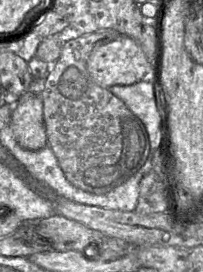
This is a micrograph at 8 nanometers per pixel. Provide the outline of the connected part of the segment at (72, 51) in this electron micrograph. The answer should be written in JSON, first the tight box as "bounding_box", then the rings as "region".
{"bounding_box":[41,29,150,195],"region":[[[106,29],[82,36],[65,36],[60,56],[51,65],[41,94],[48,146],[67,180],[75,187],[96,195],[106,194],[125,183],[145,164],[150,151],[148,133],[142,121],[108,88],[98,85],[87,69],[87,60],[93,50],[120,35],[116,30]]]}

